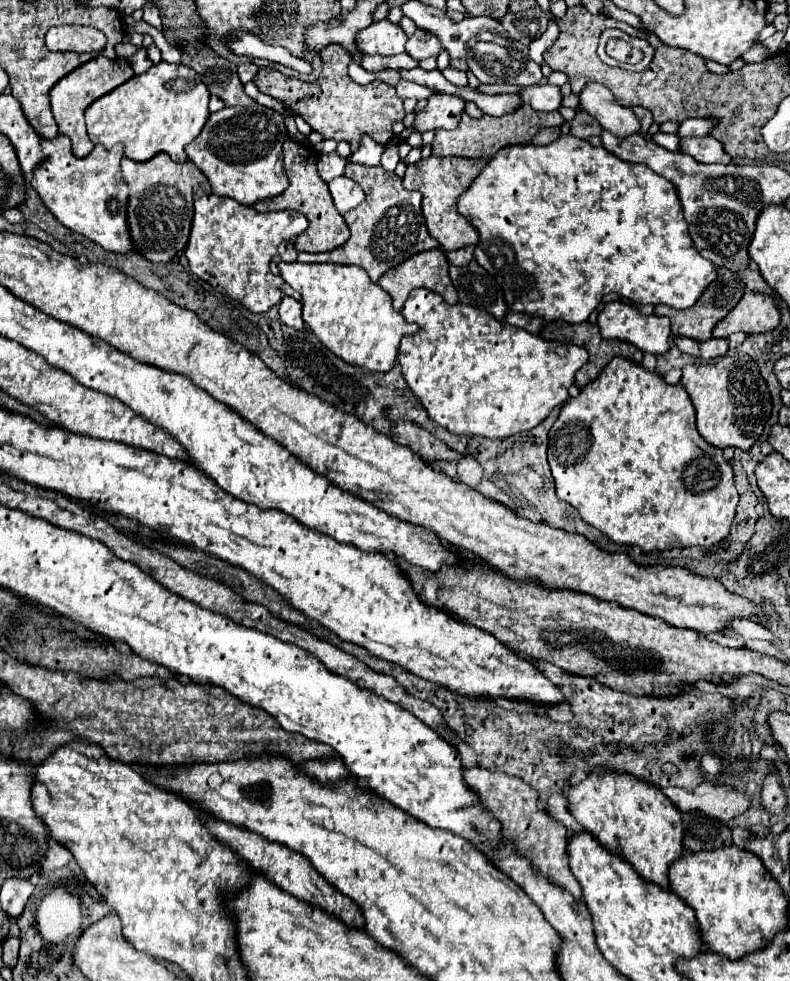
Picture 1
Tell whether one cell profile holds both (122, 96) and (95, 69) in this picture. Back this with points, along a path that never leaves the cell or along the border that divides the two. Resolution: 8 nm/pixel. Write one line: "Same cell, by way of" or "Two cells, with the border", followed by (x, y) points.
Two cells, with the border (96, 146), (87, 133), (85, 111), (99, 97), (120, 87), (136, 74)

